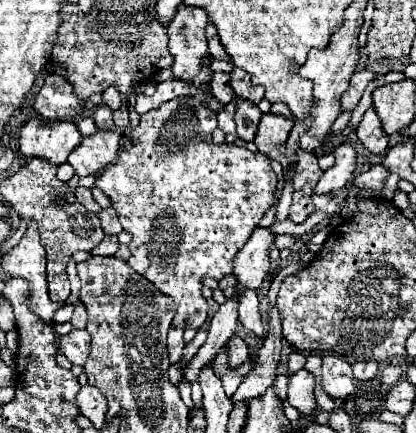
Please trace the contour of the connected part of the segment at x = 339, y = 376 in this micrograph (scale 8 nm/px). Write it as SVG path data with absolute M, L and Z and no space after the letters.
M337 354L323 356L323 390L333 400L349 398L355 392L355 380L351 372L351 364Z

